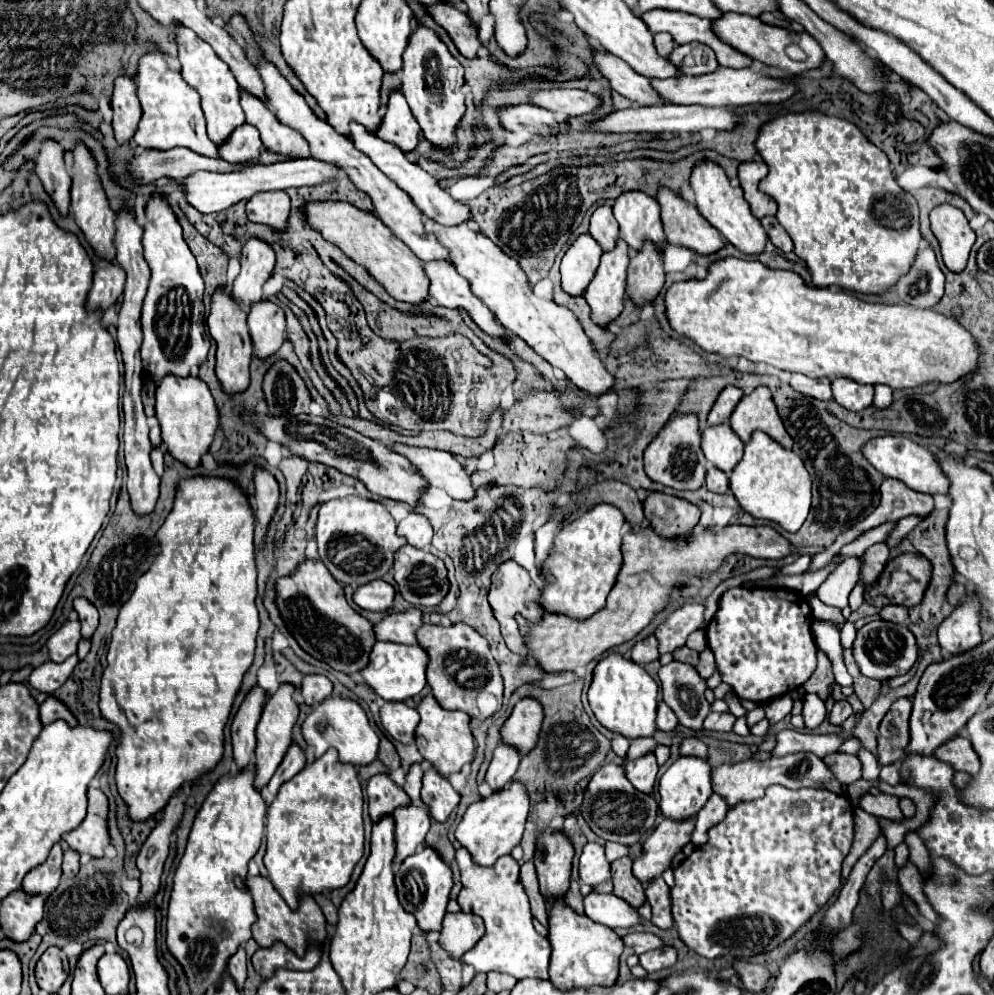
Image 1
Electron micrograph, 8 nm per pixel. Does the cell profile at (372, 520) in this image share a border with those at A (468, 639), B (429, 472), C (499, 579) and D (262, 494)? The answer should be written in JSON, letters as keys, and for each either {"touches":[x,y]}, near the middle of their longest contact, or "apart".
{"A":"apart","B":"apart","C":"apart","D":"apart"}

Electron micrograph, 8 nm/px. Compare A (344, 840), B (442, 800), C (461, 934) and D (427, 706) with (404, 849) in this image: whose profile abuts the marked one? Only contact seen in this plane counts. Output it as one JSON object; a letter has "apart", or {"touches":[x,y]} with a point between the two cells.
{"A":"apart","B":{"touches":[427,809]},"C":"apart","D":"apart"}

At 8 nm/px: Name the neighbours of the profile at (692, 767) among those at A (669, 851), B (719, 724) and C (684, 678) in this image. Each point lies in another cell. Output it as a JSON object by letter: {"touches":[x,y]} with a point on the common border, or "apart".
{"A":{"touches":[677,820]},"B":"apart","C":"apart"}

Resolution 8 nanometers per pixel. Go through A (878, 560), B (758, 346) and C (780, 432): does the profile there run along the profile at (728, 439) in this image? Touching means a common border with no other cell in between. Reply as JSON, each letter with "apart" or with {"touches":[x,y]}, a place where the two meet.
{"A":"apart","B":"apart","C":{"touches":[736,433]}}

